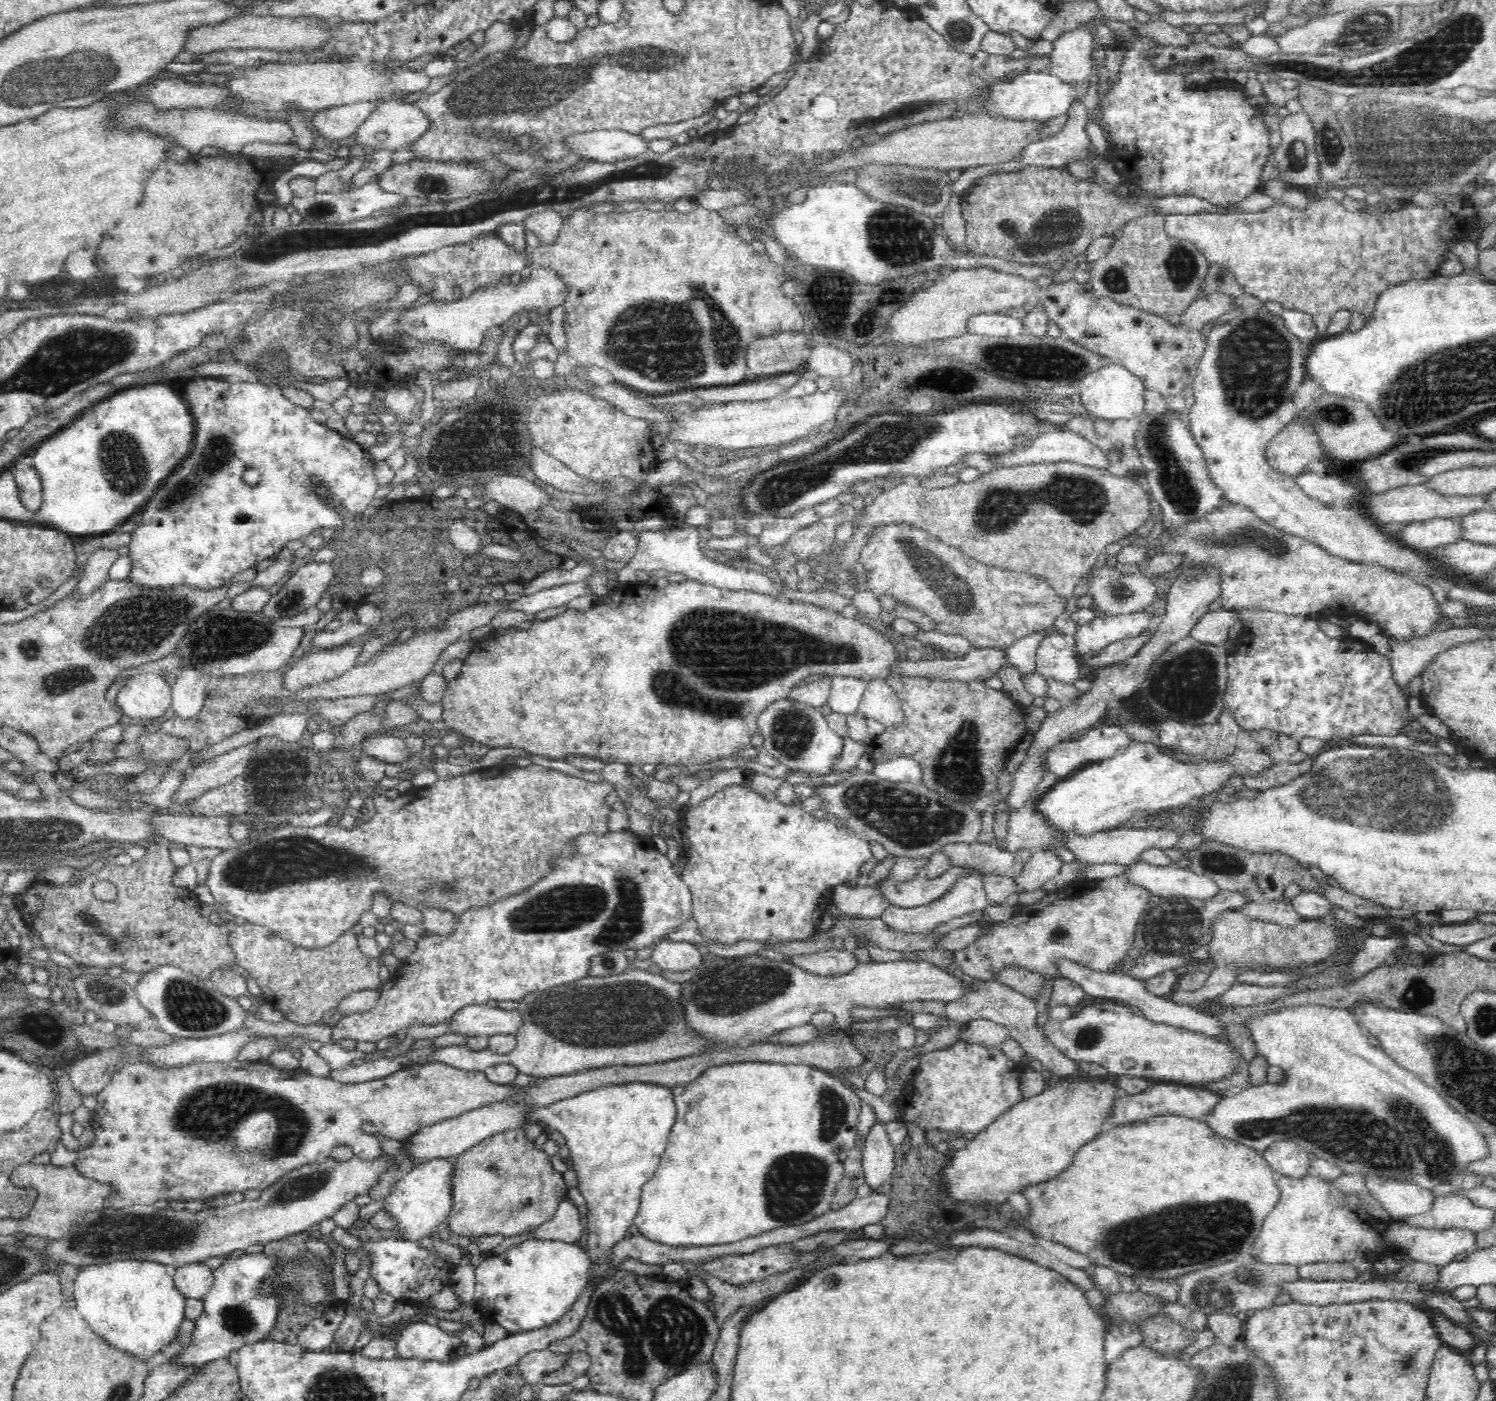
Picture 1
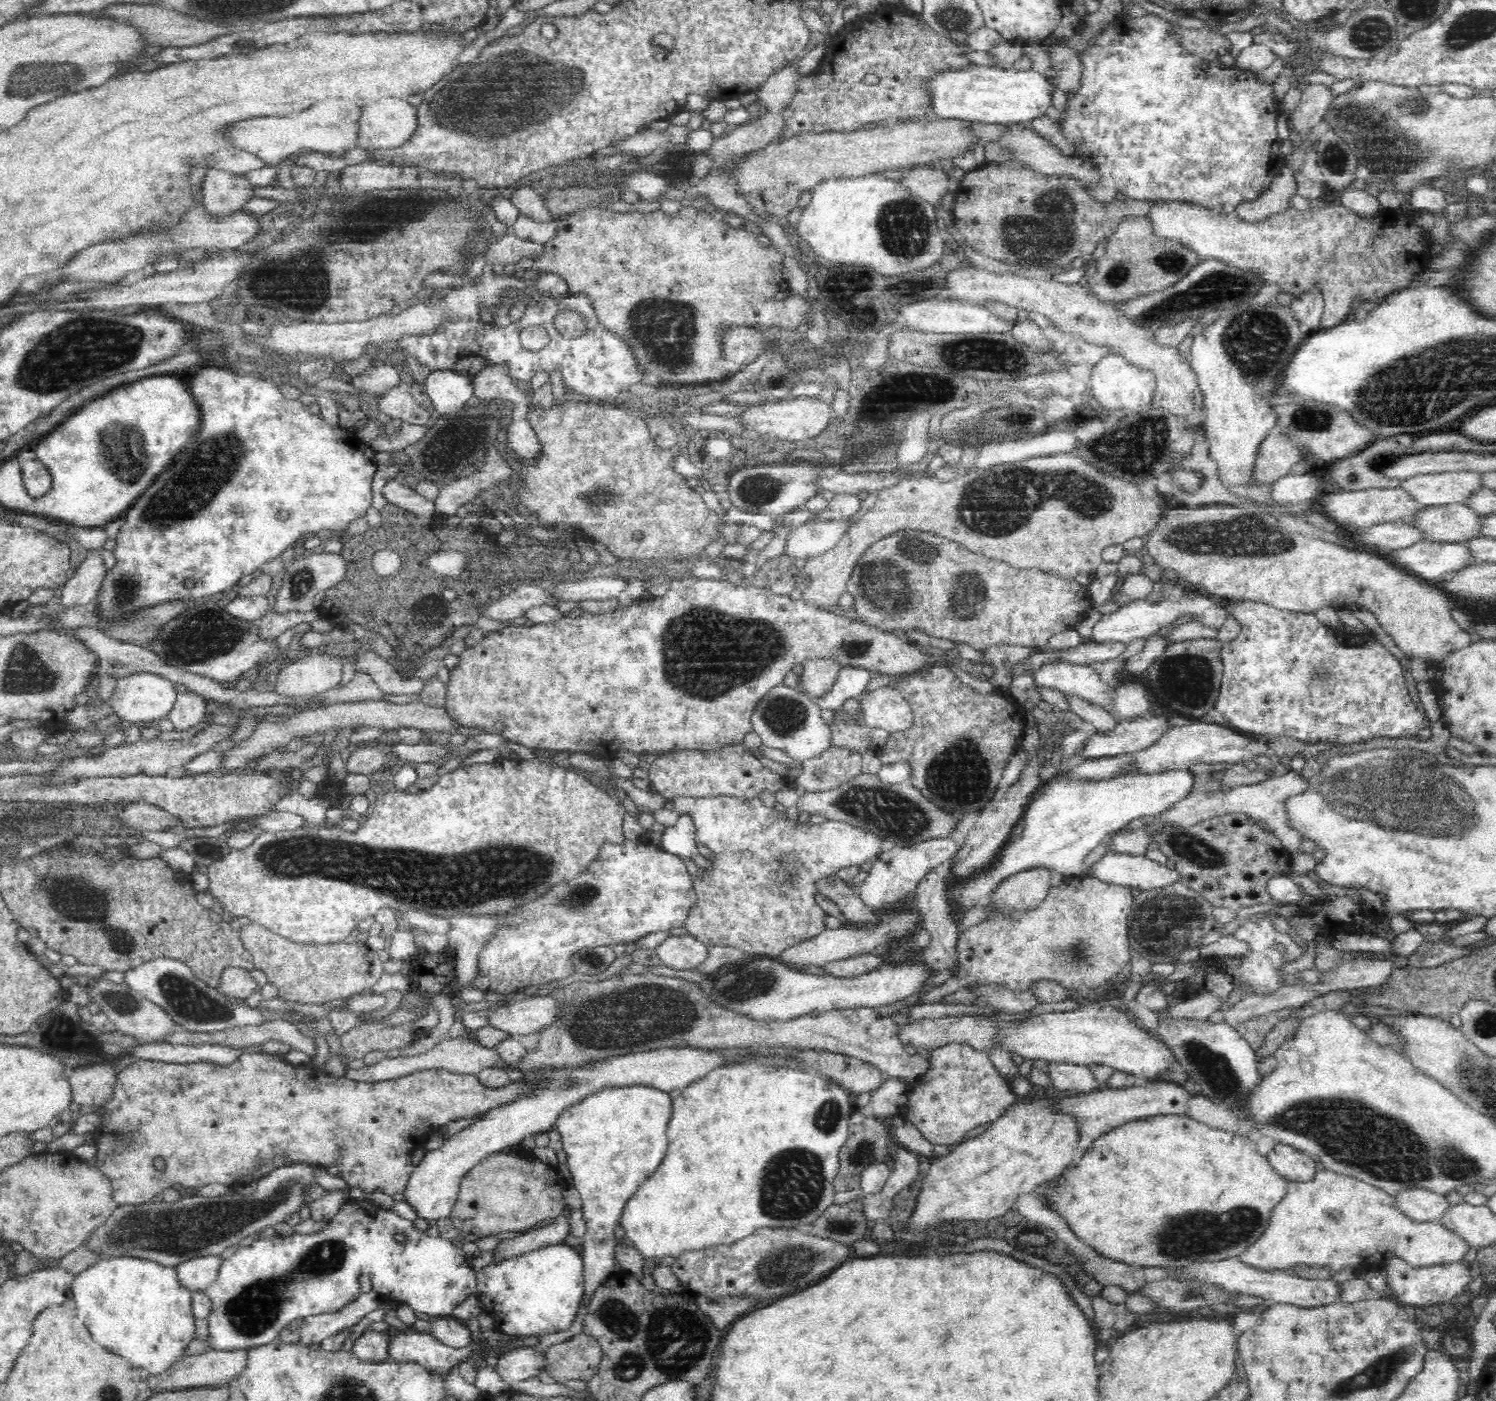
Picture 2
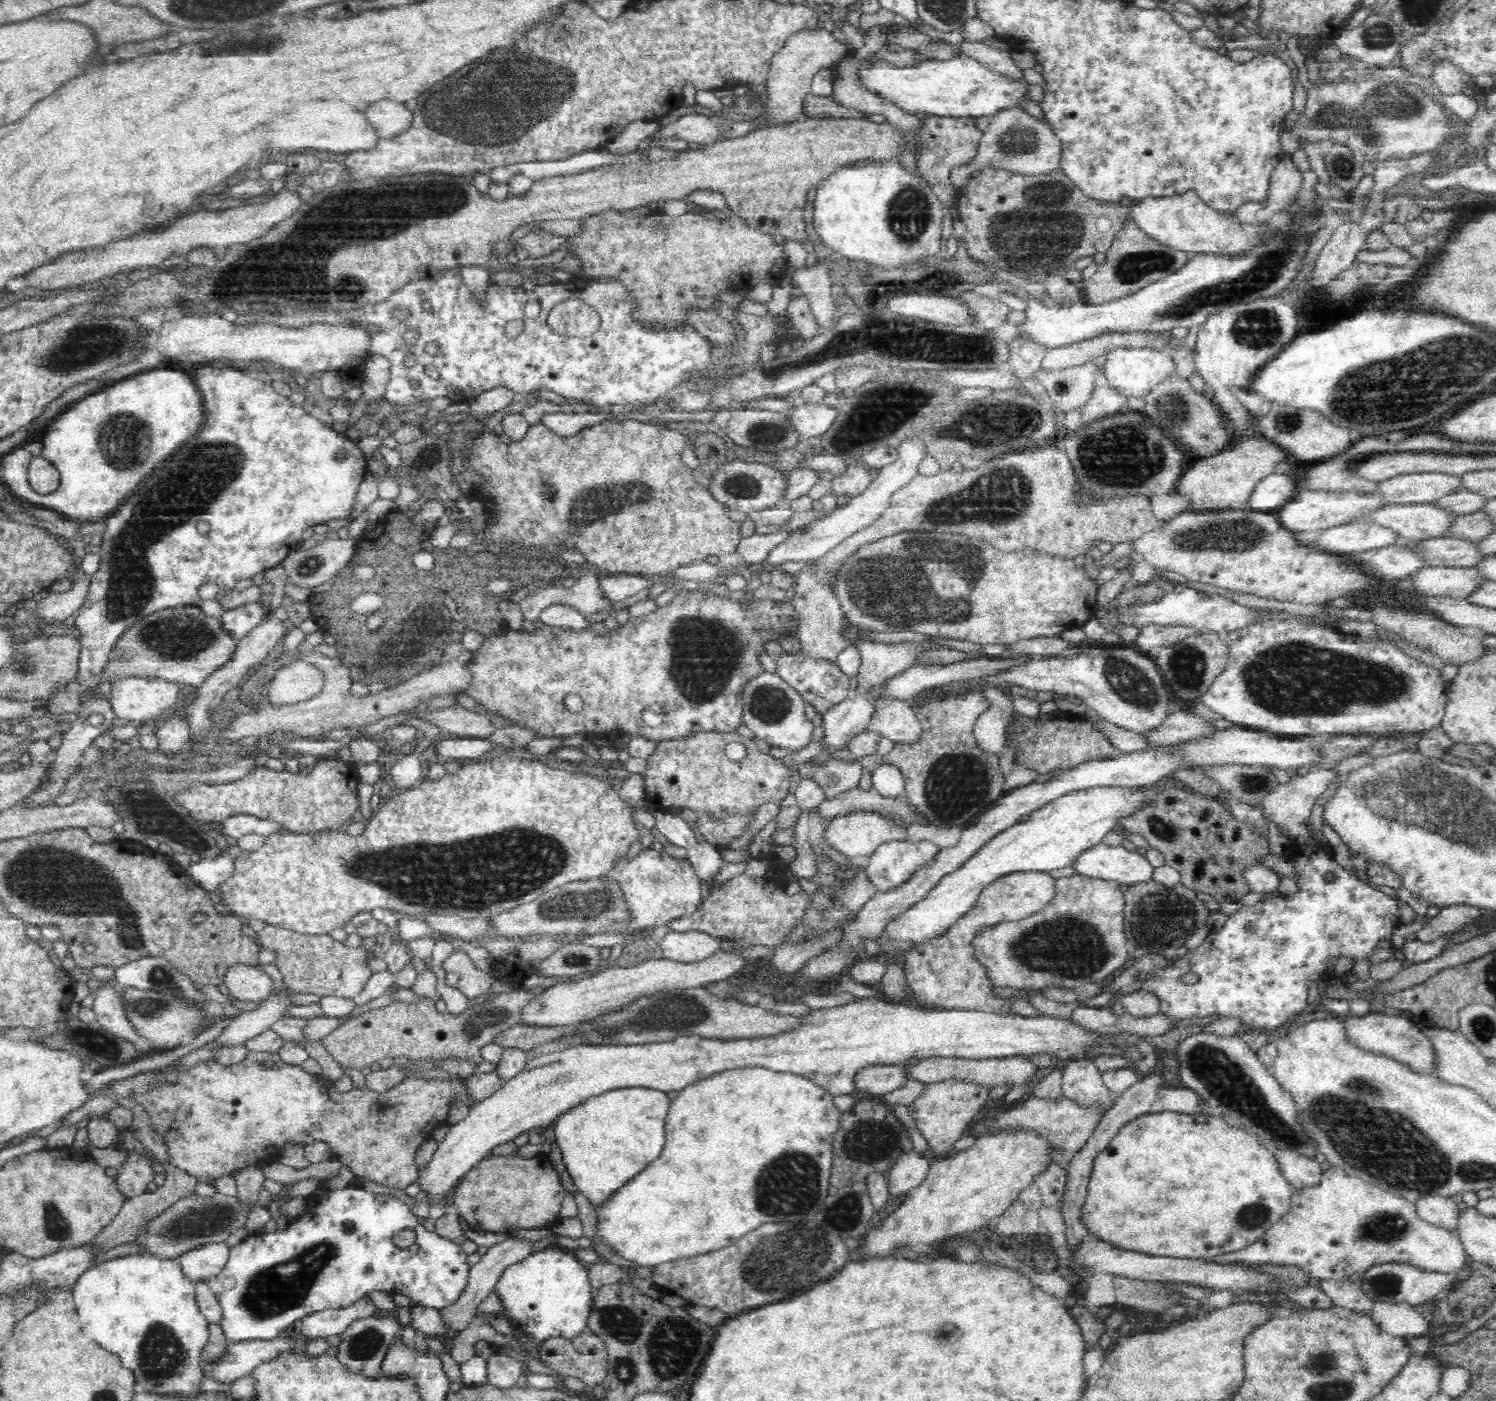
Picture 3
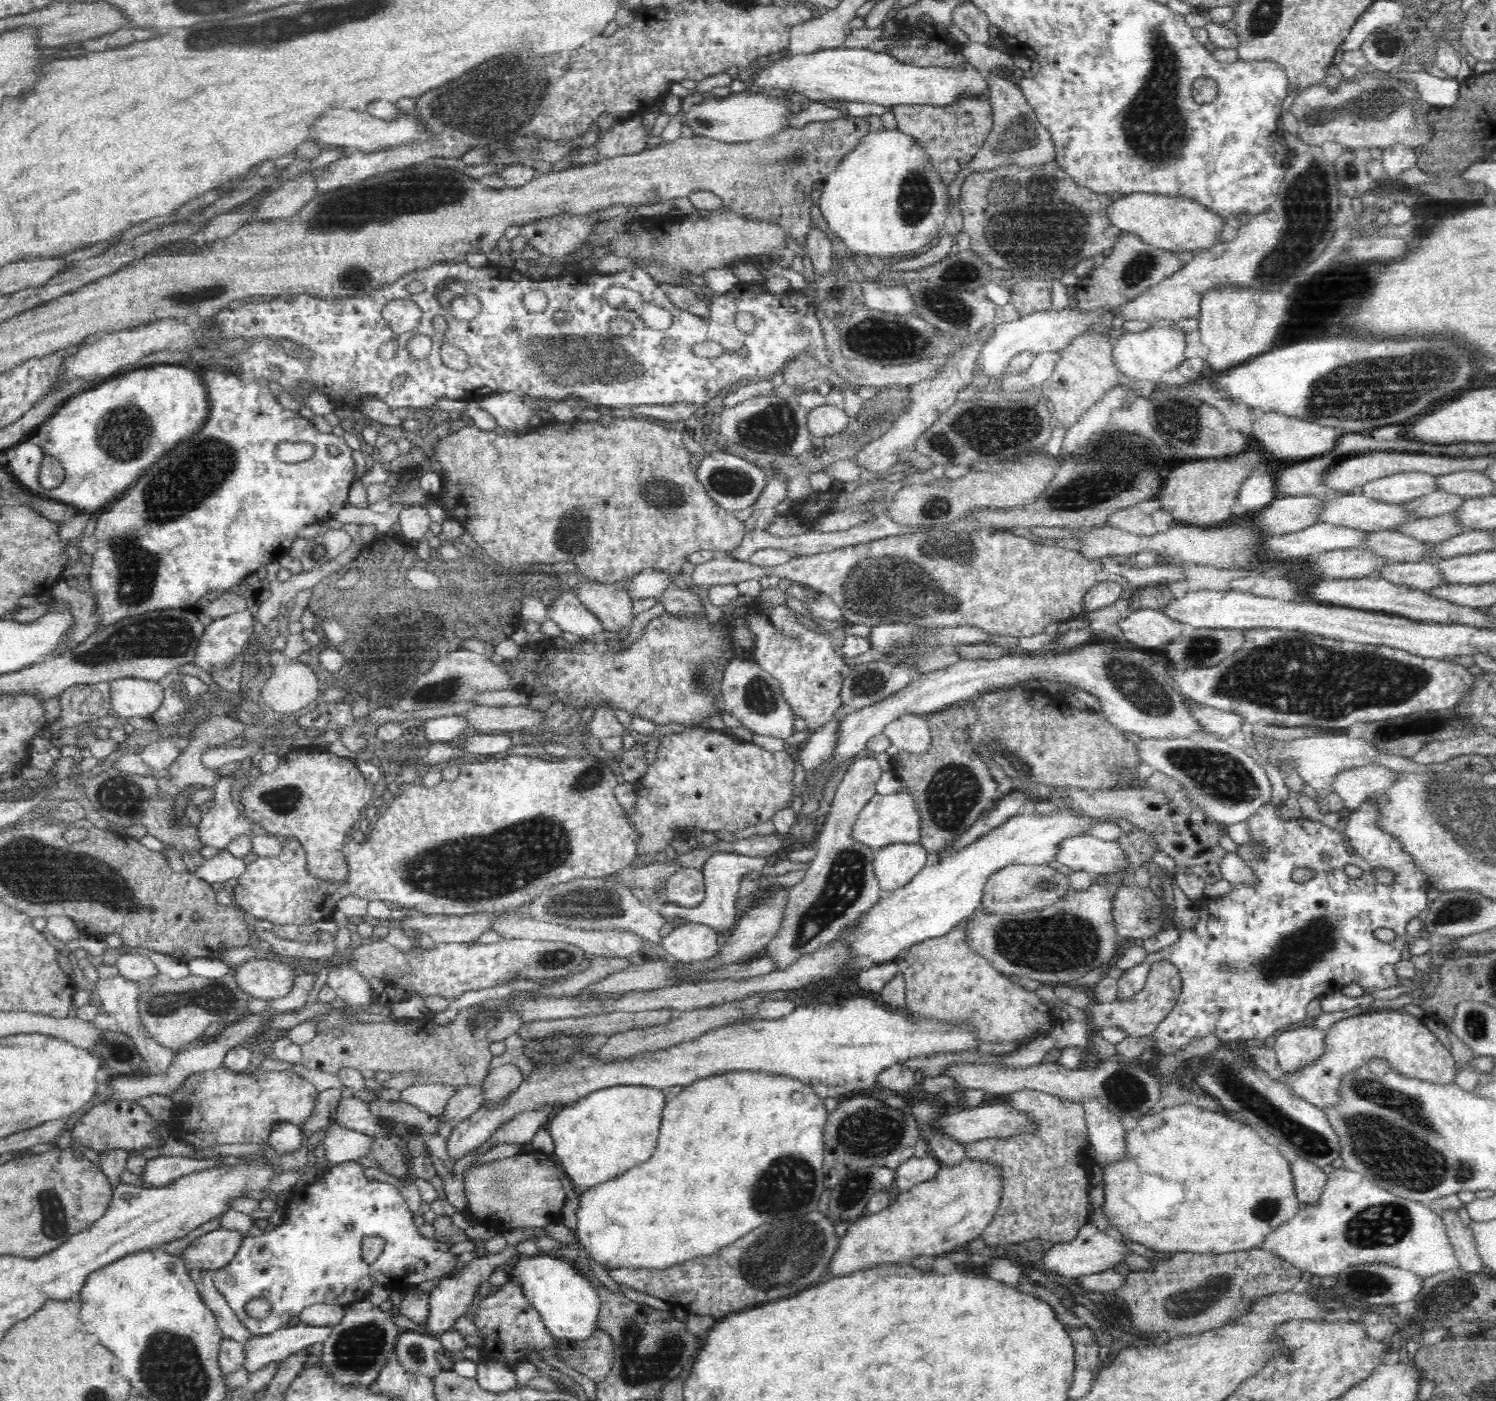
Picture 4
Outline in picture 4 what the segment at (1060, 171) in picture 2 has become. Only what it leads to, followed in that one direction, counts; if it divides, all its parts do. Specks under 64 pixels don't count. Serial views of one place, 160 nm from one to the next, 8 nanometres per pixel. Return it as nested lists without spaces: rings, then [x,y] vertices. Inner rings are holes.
[[[968,41],[961,46],[961,53],[966,60],[976,64],[990,81],[992,128],[984,138],[980,150],[960,166],[953,181],[947,185],[950,203],[958,204],[961,186],[973,174],[996,170],[1003,166],[1016,165],[1022,168],[1032,168],[1041,164],[1056,162],[1057,150],[1055,149],[1052,133],[1040,122],[1034,109],[1030,107],[1023,92],[1013,81],[1008,81],[1003,69],[1013,64],[1011,55],[1003,54],[997,49],[988,48],[984,43]]]

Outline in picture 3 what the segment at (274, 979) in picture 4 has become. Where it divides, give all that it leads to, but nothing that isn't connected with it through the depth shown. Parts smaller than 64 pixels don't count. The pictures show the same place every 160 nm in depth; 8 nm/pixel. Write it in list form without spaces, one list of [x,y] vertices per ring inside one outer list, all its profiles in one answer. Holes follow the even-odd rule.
[[[232,965],[226,971],[224,984],[238,1000],[260,1001],[271,995],[273,980],[259,966]]]

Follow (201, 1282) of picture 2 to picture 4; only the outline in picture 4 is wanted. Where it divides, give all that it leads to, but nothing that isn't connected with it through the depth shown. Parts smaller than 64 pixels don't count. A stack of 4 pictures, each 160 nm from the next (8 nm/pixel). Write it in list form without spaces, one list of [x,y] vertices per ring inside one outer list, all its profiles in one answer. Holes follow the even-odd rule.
[[[214,1230],[194,1240],[180,1253],[180,1257],[190,1270],[212,1272],[224,1268],[232,1262],[240,1247],[243,1236],[228,1230]]]

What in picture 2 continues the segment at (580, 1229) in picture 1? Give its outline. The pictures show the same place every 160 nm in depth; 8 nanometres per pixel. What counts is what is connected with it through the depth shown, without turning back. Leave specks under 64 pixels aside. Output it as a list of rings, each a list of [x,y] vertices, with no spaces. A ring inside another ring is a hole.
[[[562,1210],[552,1222],[546,1222],[536,1229],[519,1233],[513,1240],[500,1242],[495,1253],[495,1261],[502,1261],[506,1257],[516,1256],[520,1253],[531,1252],[546,1245],[565,1243],[566,1238],[572,1234],[572,1216],[570,1210]]]

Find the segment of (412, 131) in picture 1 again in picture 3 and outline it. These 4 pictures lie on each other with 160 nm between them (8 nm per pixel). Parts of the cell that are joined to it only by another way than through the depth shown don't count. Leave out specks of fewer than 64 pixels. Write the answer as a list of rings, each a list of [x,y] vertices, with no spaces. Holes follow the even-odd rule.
[[[377,99],[364,109],[366,121],[376,131],[378,139],[391,141],[403,135],[413,123],[413,111],[405,103]]]

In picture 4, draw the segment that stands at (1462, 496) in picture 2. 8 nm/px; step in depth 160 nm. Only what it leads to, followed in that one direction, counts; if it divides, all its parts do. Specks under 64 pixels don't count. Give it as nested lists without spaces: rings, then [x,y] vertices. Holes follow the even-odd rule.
[[[1412,471],[1371,480],[1363,485],[1363,494],[1377,501],[1407,503],[1440,489],[1438,476]]]

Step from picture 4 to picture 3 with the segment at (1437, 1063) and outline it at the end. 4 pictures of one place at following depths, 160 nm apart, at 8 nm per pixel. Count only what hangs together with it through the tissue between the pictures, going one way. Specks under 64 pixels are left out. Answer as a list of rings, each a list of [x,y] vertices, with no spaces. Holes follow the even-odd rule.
[[[1372,1011],[1362,1017],[1353,1016],[1344,1020],[1347,1024],[1347,1037],[1360,1048],[1370,1052],[1378,1052],[1410,1064],[1416,1072],[1430,1072],[1433,1074],[1432,1047],[1428,1039],[1416,1029],[1415,1022],[1402,1017],[1386,1016],[1382,1012]]]

